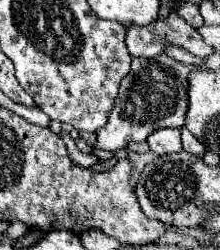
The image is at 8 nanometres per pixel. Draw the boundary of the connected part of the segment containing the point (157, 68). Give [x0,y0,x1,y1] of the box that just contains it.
[75,55,197,151]

